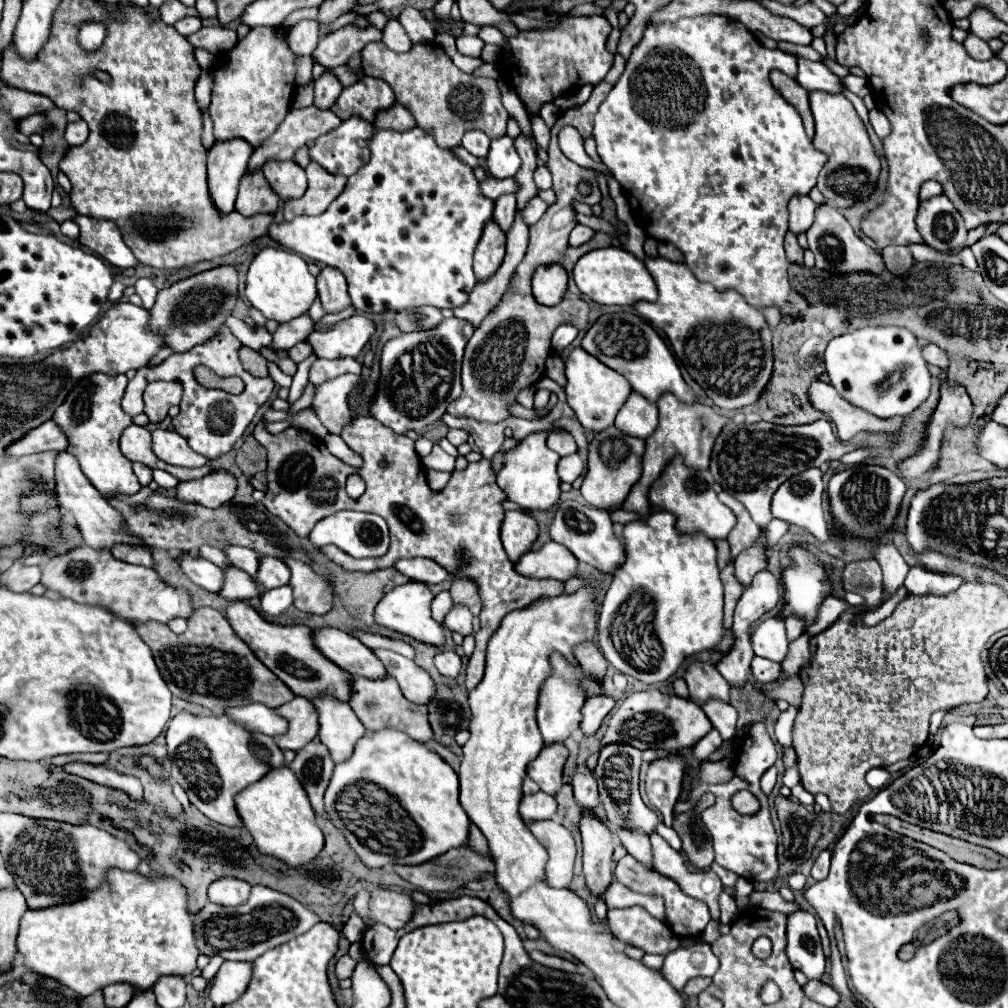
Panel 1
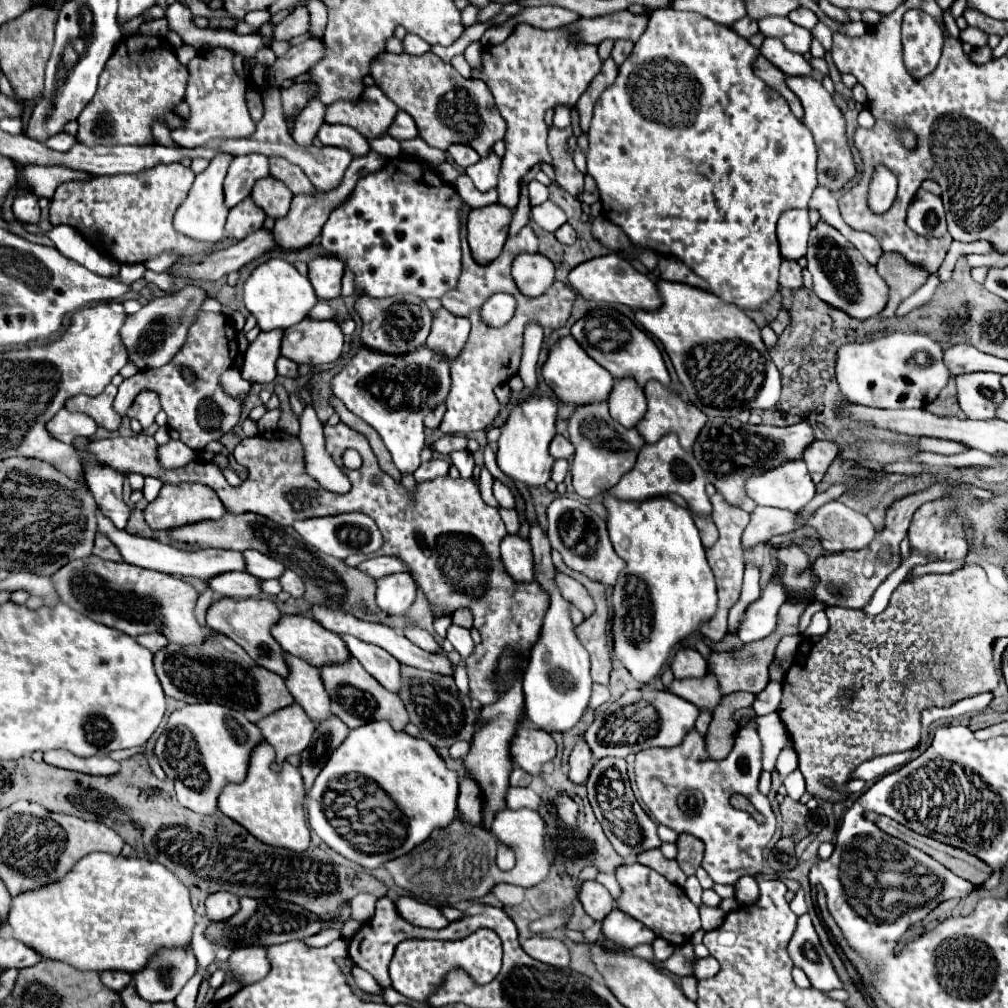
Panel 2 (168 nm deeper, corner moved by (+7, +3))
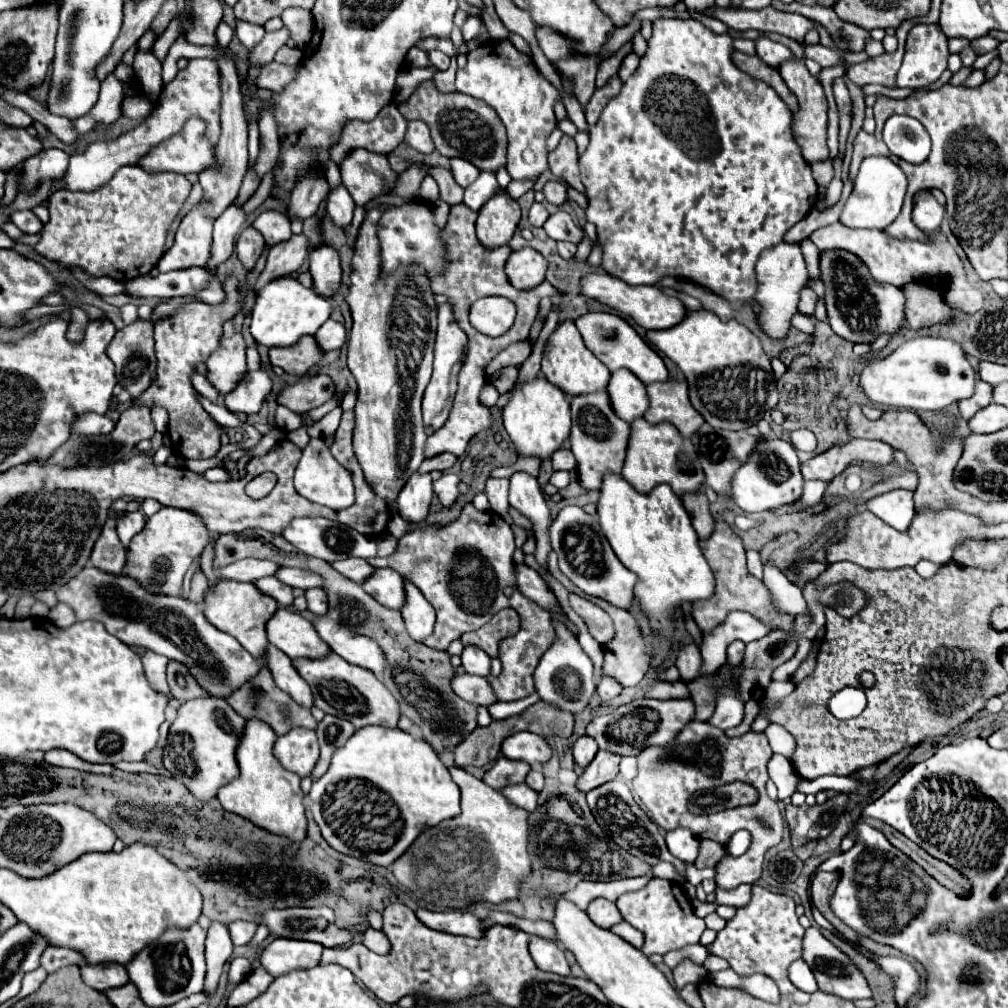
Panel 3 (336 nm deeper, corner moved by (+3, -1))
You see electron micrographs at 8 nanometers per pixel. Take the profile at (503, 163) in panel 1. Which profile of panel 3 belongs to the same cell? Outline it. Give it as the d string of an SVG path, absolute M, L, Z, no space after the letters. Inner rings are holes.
M483 171L467 189L465 189L465 197L463 197L463 205L467 205L471 211L479 211L483 207L485 201L489 201L495 191L499 189L499 183L495 179L493 173Z

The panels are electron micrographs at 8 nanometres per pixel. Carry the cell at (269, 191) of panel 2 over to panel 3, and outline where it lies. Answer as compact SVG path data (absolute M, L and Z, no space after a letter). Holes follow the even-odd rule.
M265 211L265 213L261 213L255 219L253 227L263 235L267 249L271 249L273 245L277 245L281 241L289 241L289 237L293 235L289 219L283 213L277 213L277 211Z

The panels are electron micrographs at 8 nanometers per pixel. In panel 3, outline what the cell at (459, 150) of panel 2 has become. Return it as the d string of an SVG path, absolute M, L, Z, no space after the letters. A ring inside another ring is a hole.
M451 159L451 173L455 177L455 181L465 189L467 185L471 185L475 181L475 177L479 175L479 169L475 169L475 165L471 165L469 161L463 159Z

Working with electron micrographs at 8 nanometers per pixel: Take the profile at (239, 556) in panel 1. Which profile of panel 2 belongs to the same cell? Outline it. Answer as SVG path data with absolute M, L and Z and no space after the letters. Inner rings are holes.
M247 549L243 551L245 557L245 571L259 577L259 579L277 579L279 573L283 573L283 565L279 565L279 561L257 553L255 549Z

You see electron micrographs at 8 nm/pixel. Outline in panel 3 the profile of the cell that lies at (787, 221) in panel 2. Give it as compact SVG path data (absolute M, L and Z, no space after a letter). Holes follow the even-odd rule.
M779 243L773 249L767 249L755 265L755 275L757 275L755 301L761 307L757 315L757 325L771 339L785 339L791 329L791 319L797 313L799 293L807 285L807 267L801 247L797 243Z

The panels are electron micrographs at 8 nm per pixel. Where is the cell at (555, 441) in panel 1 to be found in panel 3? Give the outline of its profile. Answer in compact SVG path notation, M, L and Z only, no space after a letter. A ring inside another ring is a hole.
M559 449L559 451L553 453L553 469L555 471L561 471L561 469L573 471L575 467L577 467L577 463L575 463L575 457L569 449Z

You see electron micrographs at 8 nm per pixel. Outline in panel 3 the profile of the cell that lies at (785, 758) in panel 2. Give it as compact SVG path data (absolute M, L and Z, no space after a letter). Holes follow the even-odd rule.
M769 725L764 732L771 749L789 759L791 753L795 751L795 741L793 741L791 733L781 725Z

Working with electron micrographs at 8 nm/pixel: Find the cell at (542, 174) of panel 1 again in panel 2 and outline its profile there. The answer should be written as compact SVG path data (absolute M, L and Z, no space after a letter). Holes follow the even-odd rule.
M537 179L529 181L527 189L529 189L529 199L531 199L531 205L539 205L539 203L543 203L543 201L549 197L549 187L545 187L543 183L539 183Z

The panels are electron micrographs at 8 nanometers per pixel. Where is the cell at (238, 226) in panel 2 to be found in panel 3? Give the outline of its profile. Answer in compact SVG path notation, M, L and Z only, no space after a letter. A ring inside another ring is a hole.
M253 227L243 229L243 233L237 239L235 253L237 253L237 259L243 263L245 271L251 271L255 267L259 255L263 253L263 245L265 245L263 235L259 235Z

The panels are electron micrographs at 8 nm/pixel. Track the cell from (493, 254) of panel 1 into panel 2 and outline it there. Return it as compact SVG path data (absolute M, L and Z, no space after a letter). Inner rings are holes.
M487 205L481 209L471 209L467 217L467 243L471 255L479 265L491 263L499 257L507 241L507 225L511 223L511 211L503 205Z

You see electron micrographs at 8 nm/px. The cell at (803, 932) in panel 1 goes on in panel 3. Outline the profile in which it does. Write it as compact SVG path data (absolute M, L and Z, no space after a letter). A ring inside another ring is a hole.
M815 927L807 929L807 933L805 933L805 939L803 939L803 959L807 961L807 965L815 973L821 991L837 995L841 999L849 999L849 1001L871 999L873 997L873 993L871 993L869 985L867 985L867 979L859 971L859 967L841 949L837 949L829 939L825 939L821 935L821 931L815 929Z

